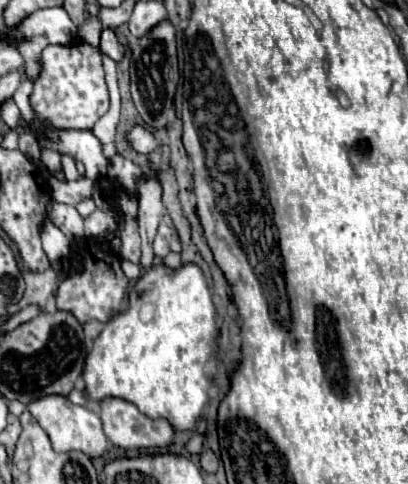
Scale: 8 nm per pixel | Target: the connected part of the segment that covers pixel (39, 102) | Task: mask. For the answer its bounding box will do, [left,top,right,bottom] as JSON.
[19,42,109,136]

